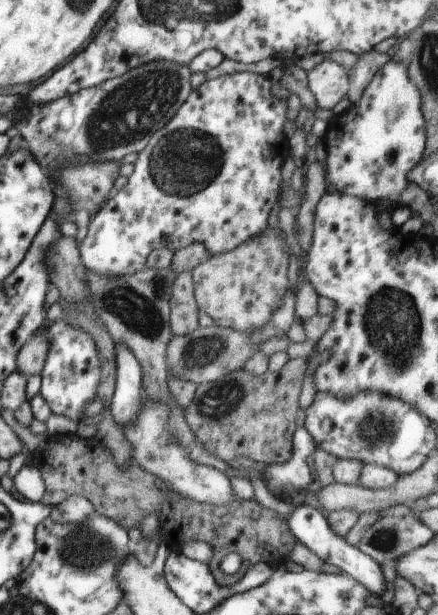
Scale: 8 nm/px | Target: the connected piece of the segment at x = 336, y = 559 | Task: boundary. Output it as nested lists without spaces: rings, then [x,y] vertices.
[[[298,505],[298,508],[286,520],[288,528],[298,541],[305,544],[318,558],[329,565],[338,567],[342,572],[348,573],[356,582],[366,587],[371,594],[380,597],[386,590],[386,578],[382,573],[381,566],[367,554],[364,554],[358,547],[346,543],[345,537],[338,536],[333,532],[327,521],[326,512],[320,512],[312,506]]]

